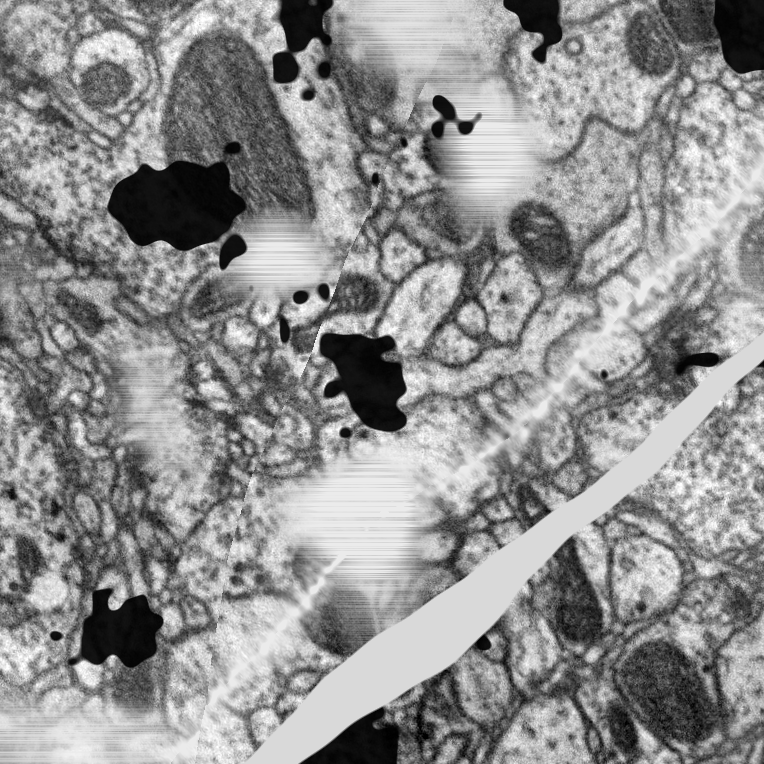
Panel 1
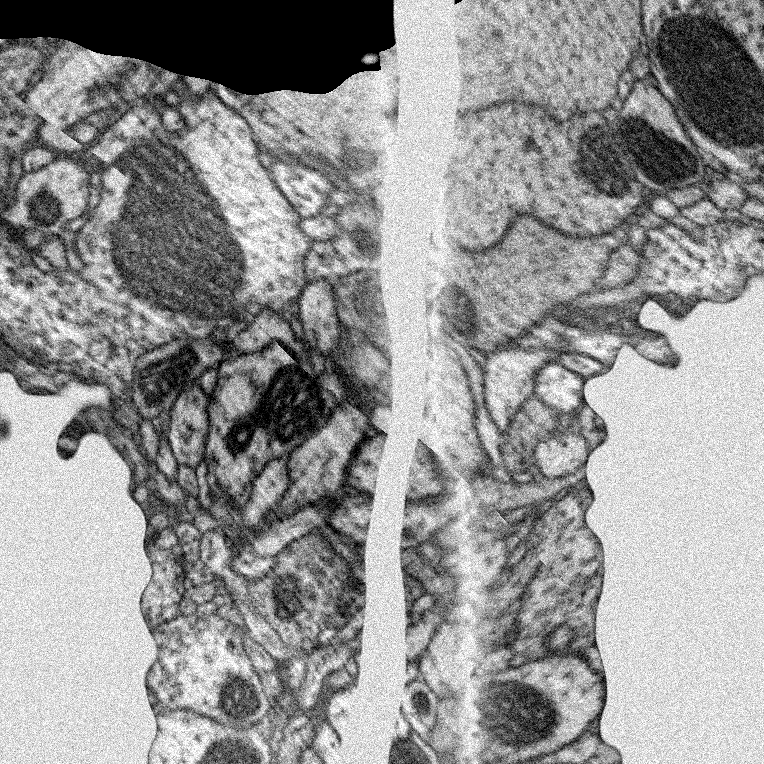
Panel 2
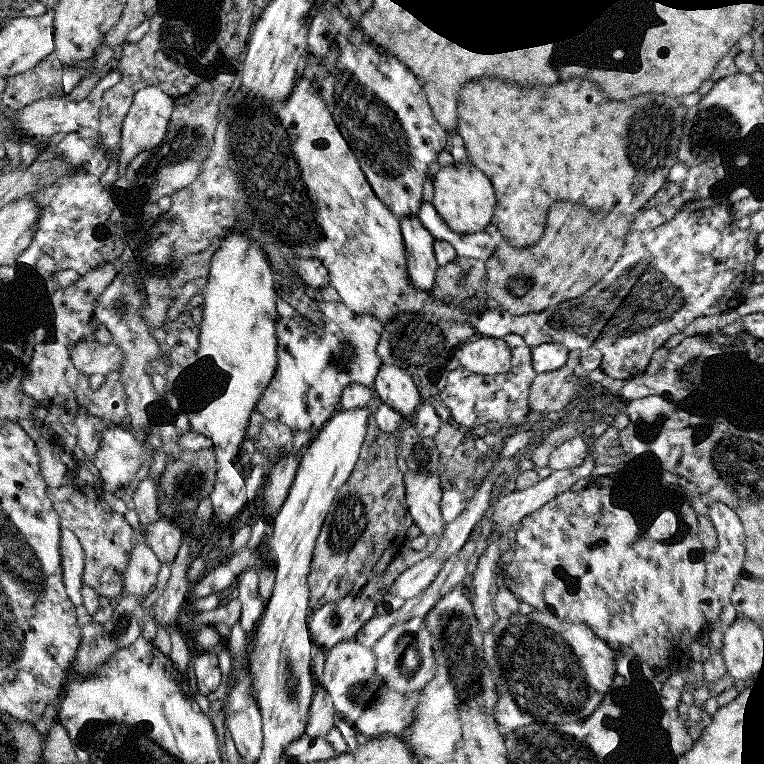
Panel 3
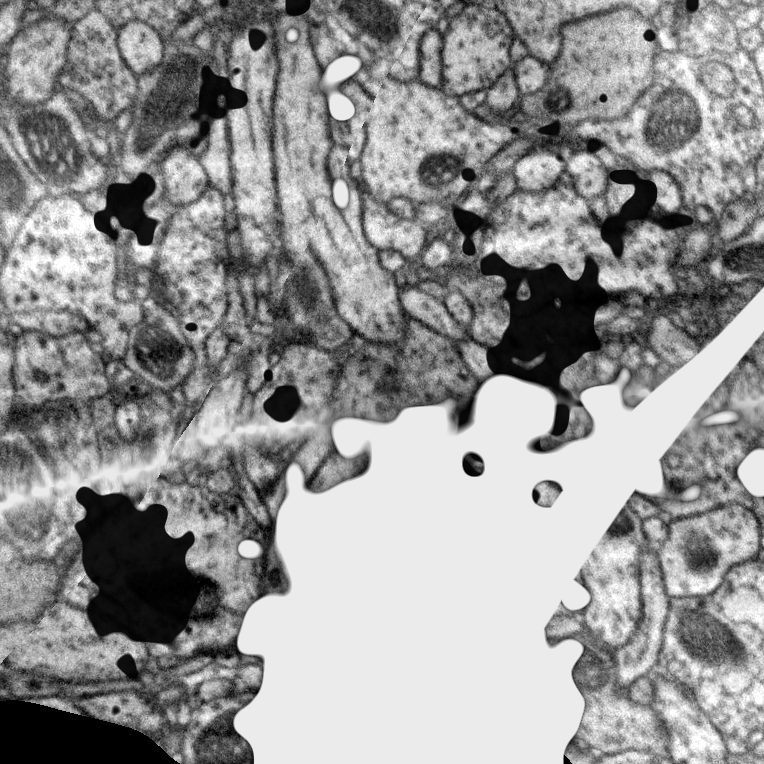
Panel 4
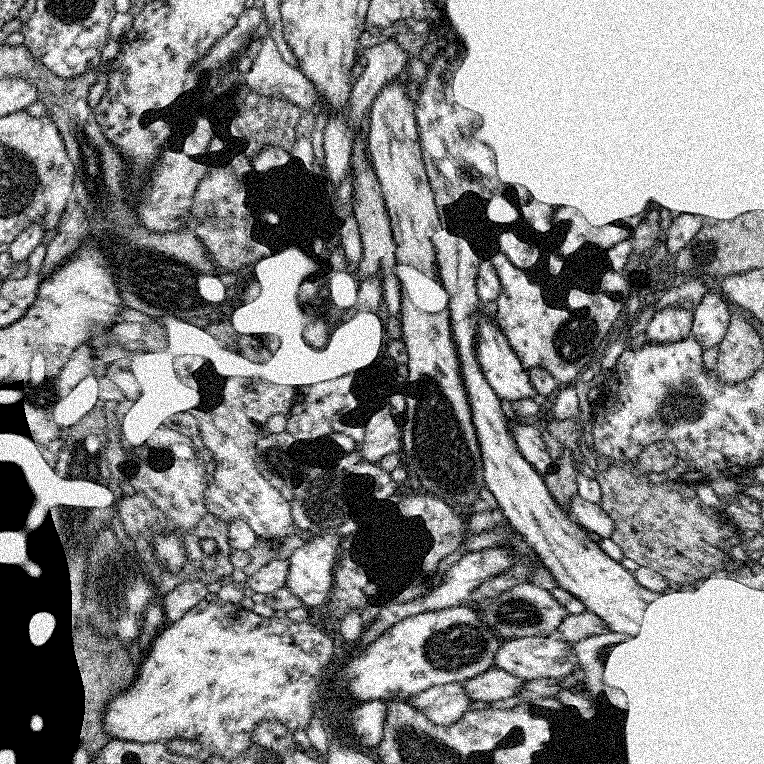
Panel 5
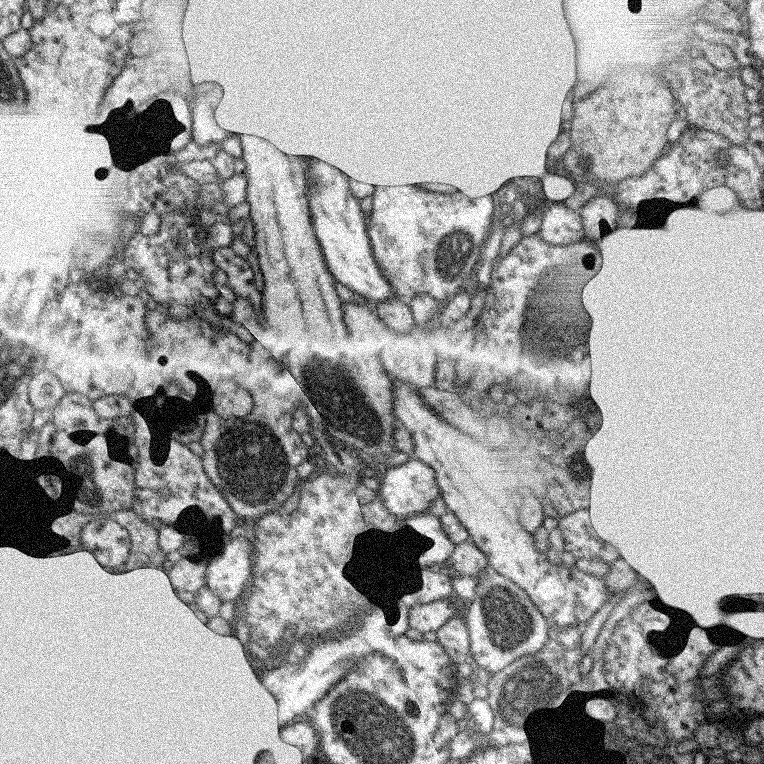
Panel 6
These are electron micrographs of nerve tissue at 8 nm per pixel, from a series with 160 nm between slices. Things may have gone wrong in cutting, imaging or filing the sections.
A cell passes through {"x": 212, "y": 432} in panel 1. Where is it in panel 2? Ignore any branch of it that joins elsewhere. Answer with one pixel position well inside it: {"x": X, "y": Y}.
{"x": 156, "y": 585}

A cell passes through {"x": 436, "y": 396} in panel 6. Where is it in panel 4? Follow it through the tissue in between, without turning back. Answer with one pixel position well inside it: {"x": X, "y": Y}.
{"x": 481, "y": 363}

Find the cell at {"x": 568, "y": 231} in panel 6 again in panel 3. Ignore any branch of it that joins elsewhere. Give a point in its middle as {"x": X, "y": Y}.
{"x": 489, "y": 356}

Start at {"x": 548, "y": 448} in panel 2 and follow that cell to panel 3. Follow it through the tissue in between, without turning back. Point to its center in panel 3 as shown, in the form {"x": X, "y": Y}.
{"x": 569, "y": 455}

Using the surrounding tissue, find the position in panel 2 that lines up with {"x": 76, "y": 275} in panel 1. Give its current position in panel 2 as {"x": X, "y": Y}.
{"x": 33, "y": 381}

